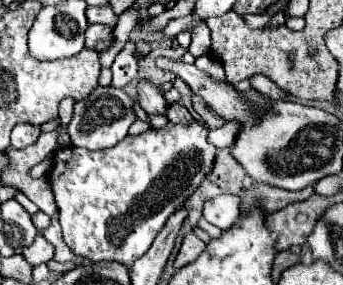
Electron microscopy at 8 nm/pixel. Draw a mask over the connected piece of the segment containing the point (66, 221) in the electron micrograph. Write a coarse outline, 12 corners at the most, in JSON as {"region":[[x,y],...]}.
{"region":[[207,126],[59,148],[63,240],[131,266],[211,170]]}

